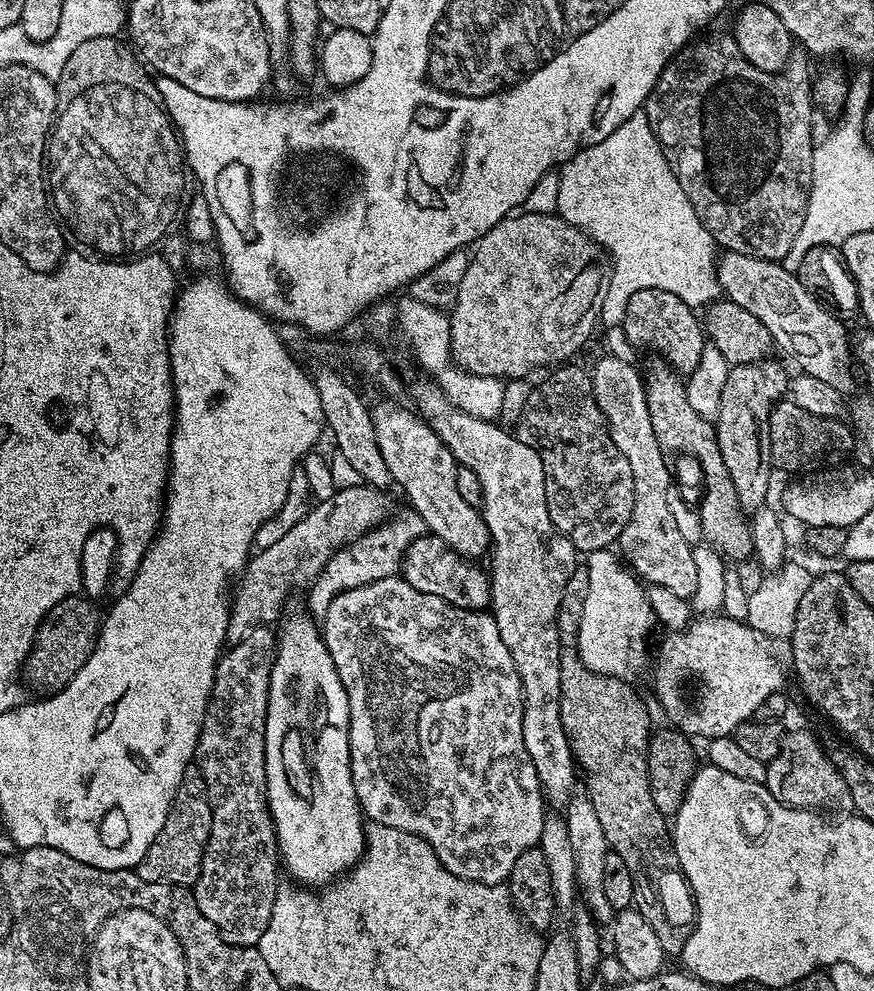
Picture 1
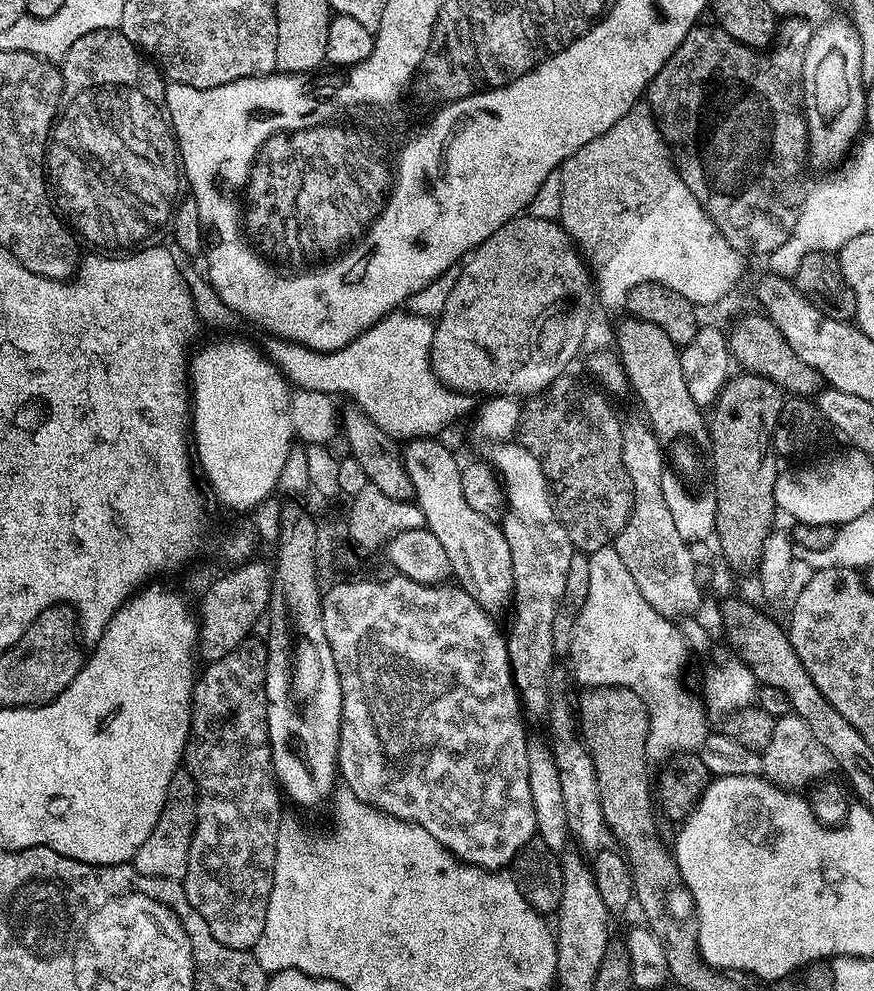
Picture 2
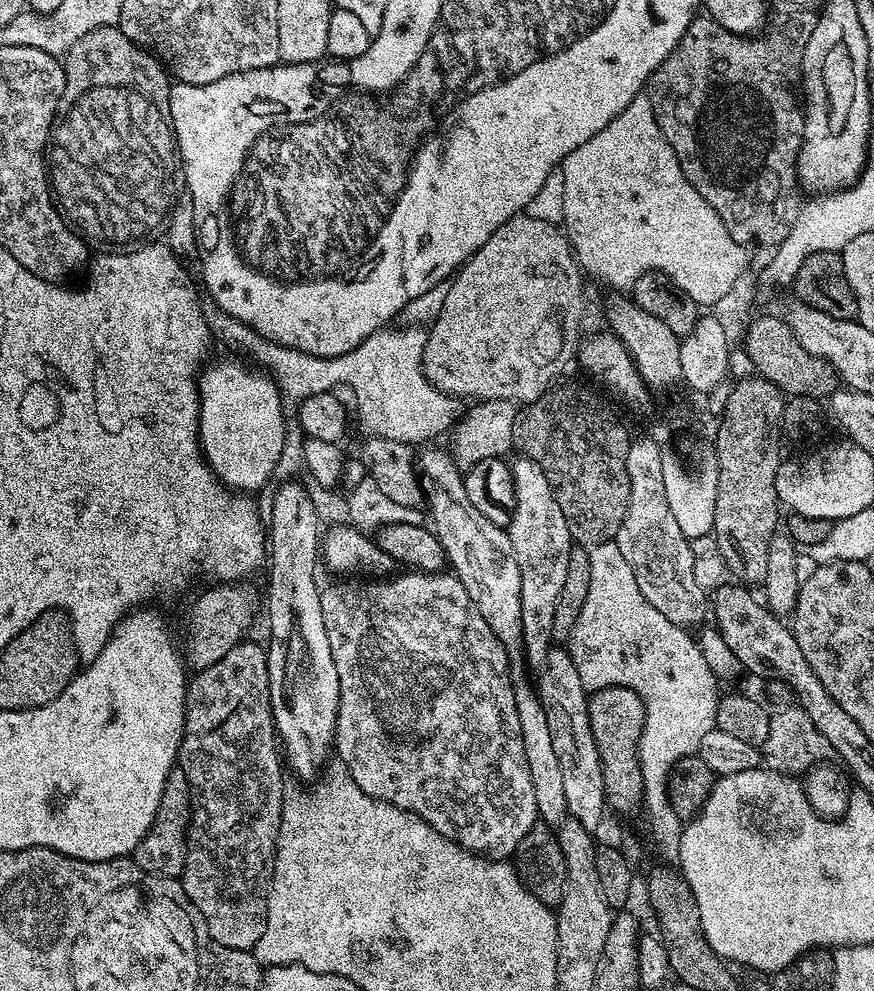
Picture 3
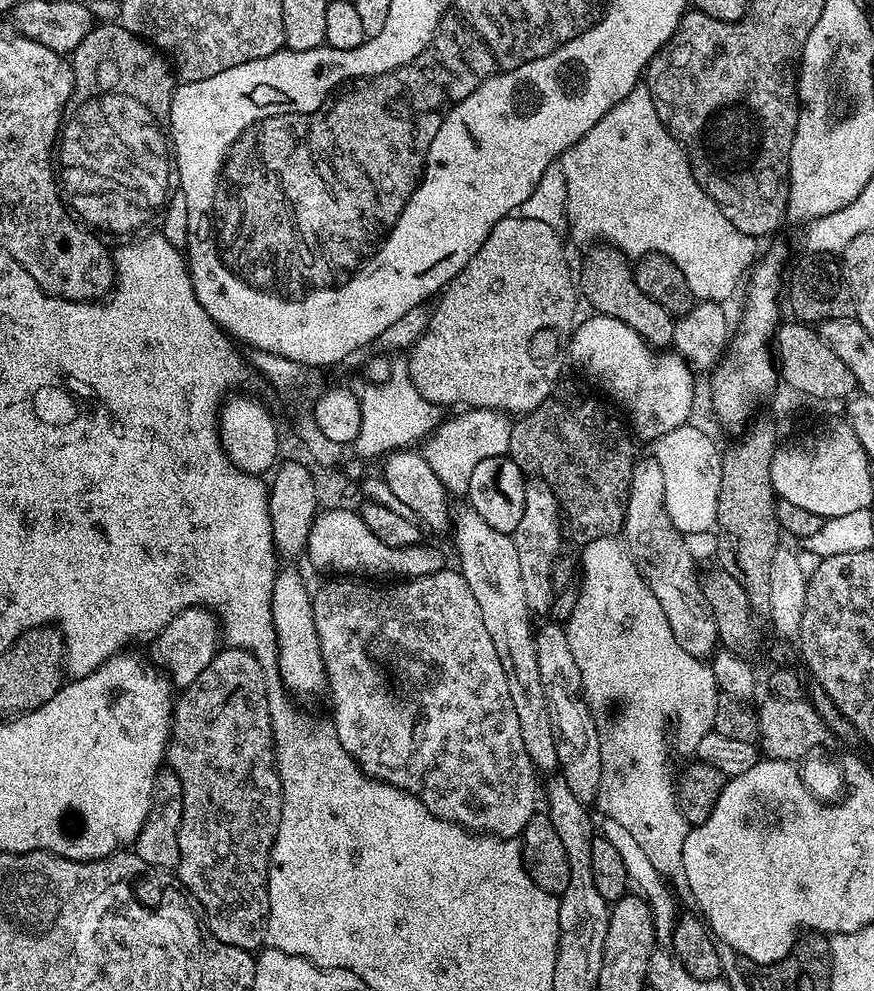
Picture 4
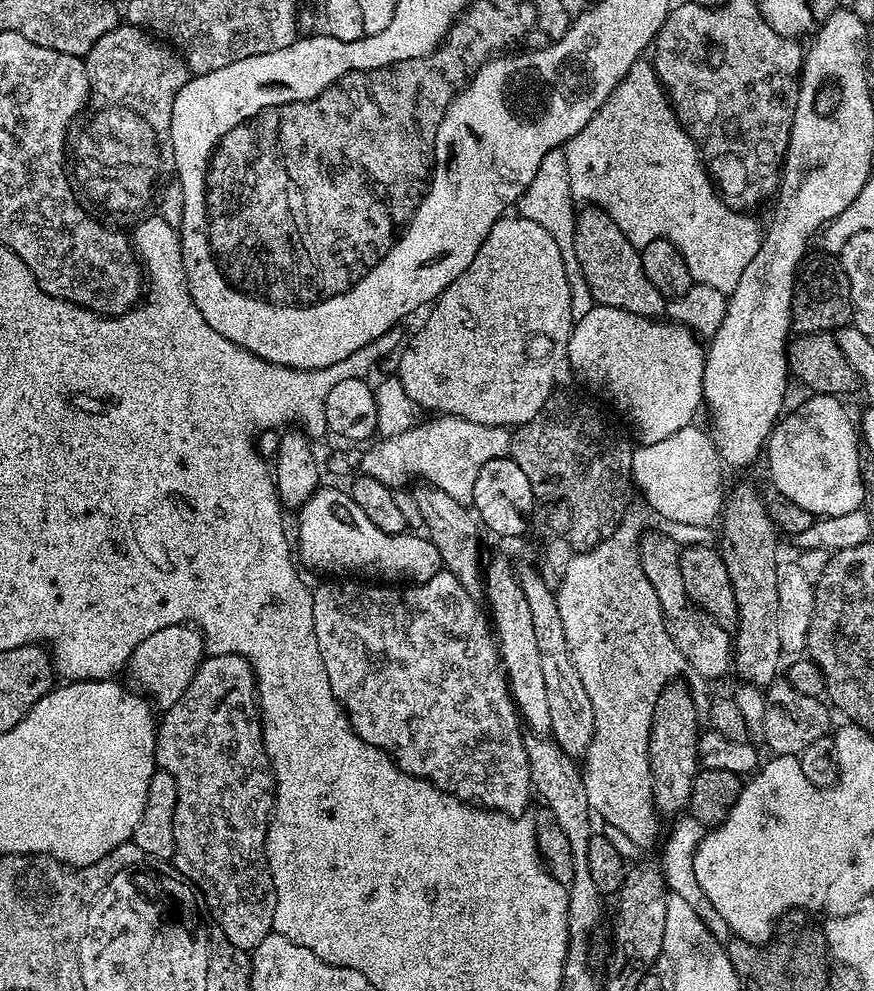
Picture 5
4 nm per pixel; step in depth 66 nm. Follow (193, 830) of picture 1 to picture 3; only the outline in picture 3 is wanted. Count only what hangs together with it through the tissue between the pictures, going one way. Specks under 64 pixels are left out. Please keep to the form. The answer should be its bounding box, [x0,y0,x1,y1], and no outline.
[134,766,192,878]

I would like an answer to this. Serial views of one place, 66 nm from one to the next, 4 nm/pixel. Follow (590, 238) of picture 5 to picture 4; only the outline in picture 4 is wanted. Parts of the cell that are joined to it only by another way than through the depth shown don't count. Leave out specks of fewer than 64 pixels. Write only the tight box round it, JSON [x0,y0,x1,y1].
[578,246,676,350]

